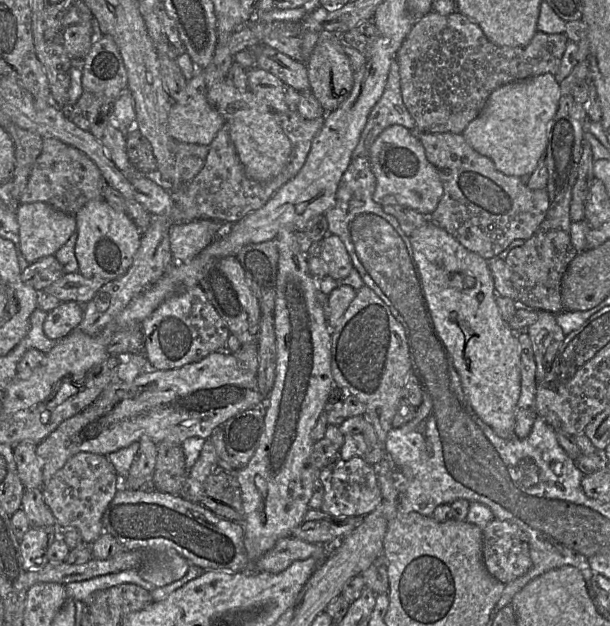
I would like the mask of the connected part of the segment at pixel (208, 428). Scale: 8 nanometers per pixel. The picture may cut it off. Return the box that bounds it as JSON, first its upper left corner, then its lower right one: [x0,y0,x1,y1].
[36,351,265,485]

